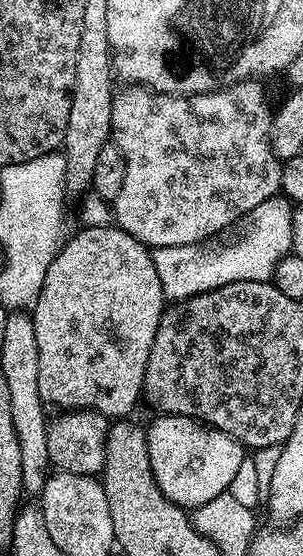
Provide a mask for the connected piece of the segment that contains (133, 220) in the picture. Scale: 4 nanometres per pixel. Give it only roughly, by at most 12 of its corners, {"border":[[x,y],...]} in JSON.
{"border":[[258,80],[123,87],[113,221],[194,245],[276,196]]}

